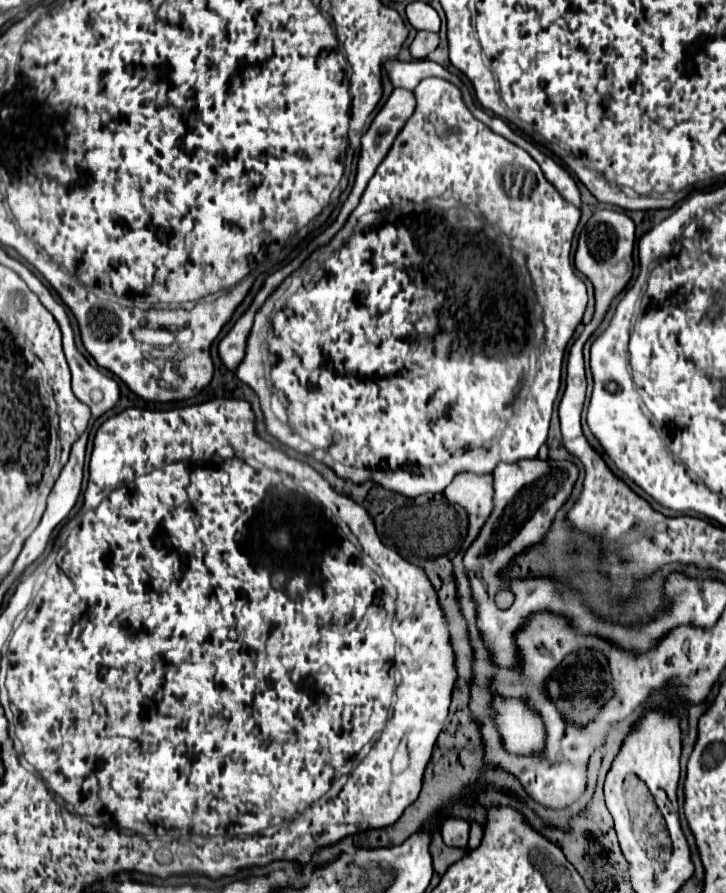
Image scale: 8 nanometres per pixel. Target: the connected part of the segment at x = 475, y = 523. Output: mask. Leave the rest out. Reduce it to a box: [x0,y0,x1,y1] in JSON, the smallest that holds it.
[444,473,494,543]

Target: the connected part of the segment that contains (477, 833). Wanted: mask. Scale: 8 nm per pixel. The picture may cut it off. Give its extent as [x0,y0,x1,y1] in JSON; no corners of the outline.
[468,821,483,849]

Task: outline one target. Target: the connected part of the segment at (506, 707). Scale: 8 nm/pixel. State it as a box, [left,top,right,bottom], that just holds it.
[494,697,544,753]

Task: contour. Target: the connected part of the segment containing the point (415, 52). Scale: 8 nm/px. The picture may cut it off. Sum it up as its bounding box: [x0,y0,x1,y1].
[410,31,440,59]

